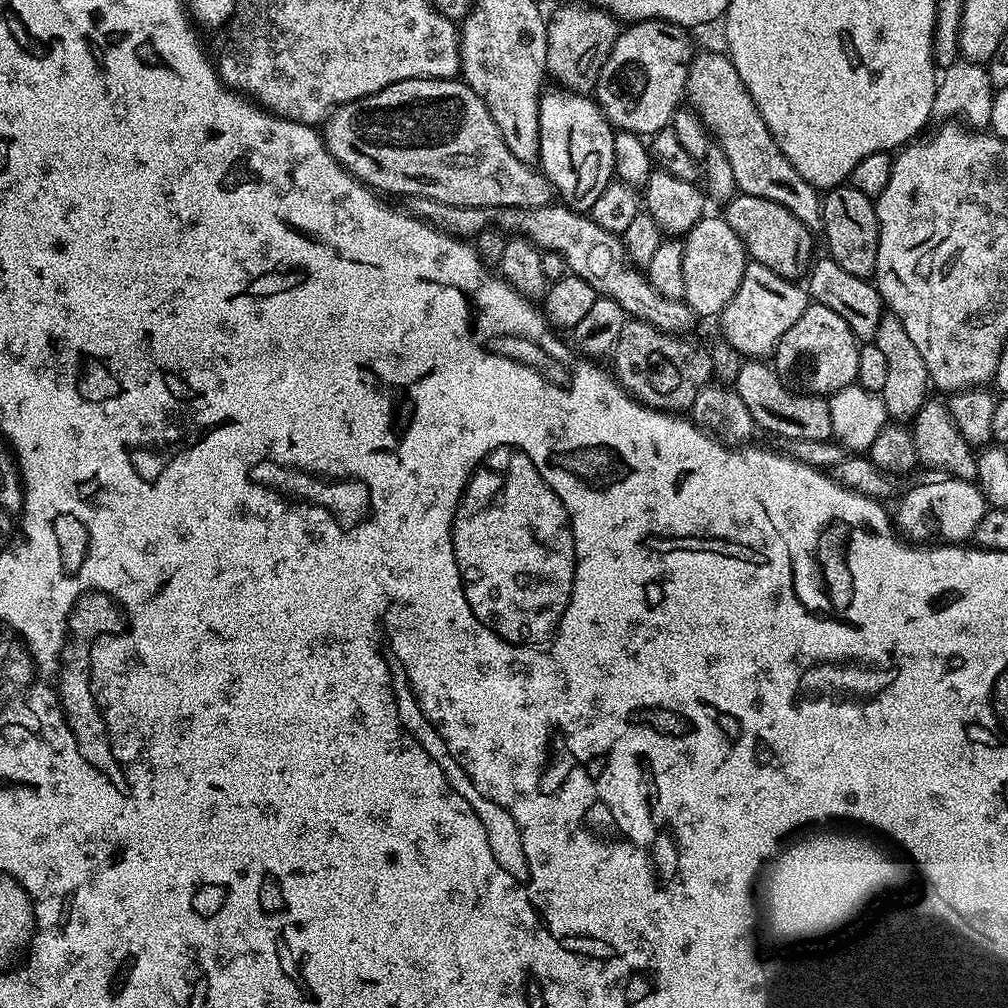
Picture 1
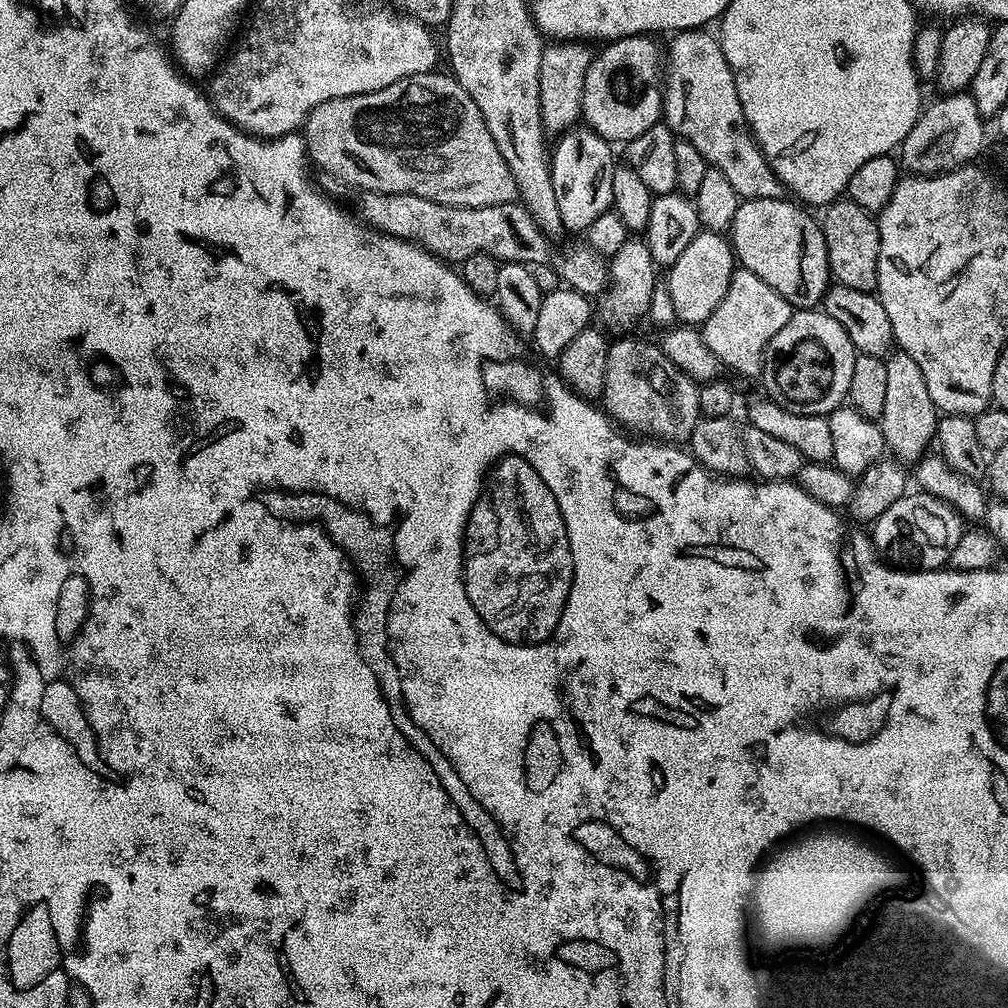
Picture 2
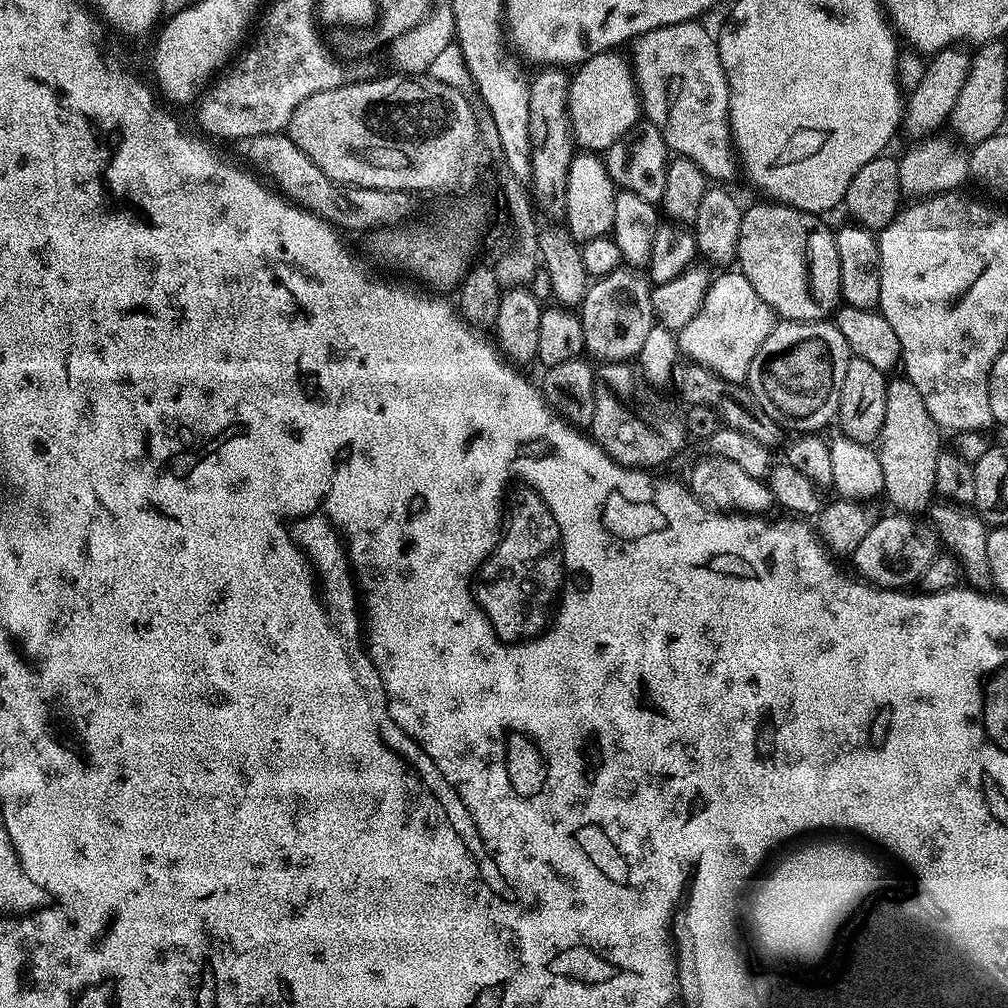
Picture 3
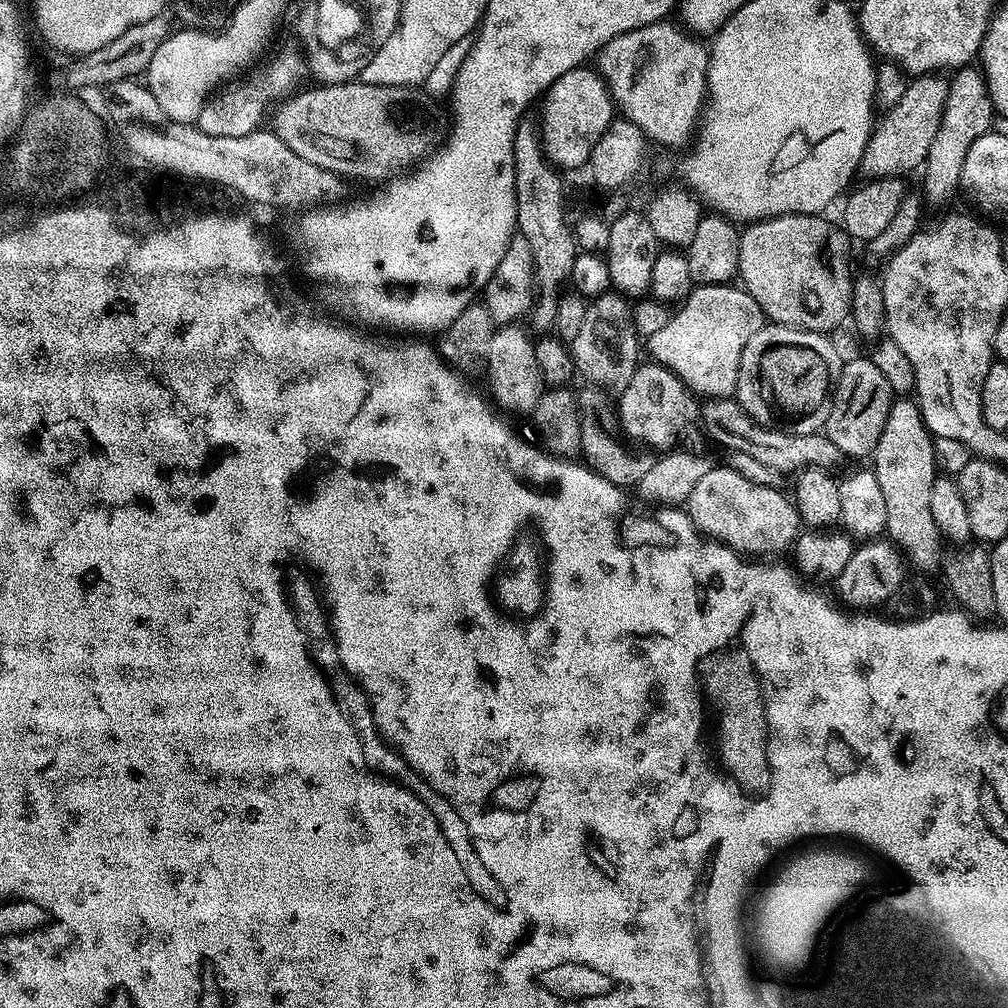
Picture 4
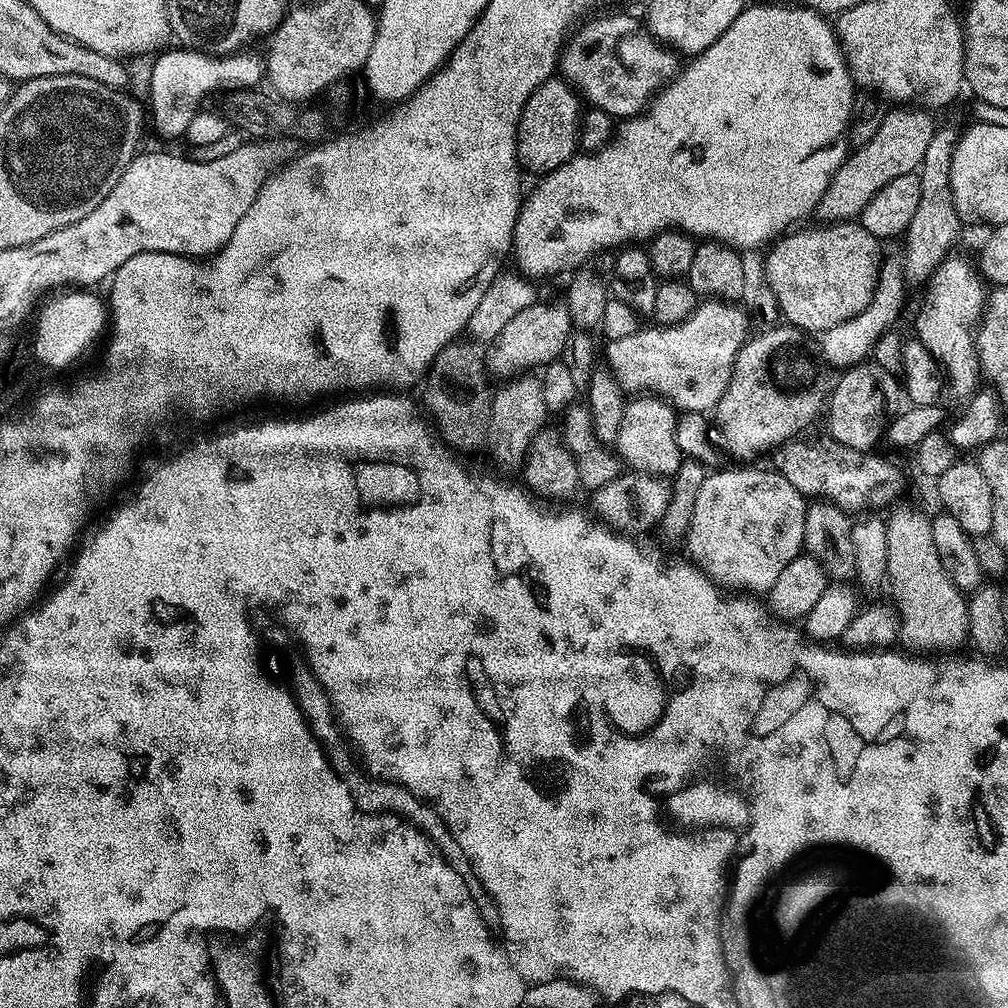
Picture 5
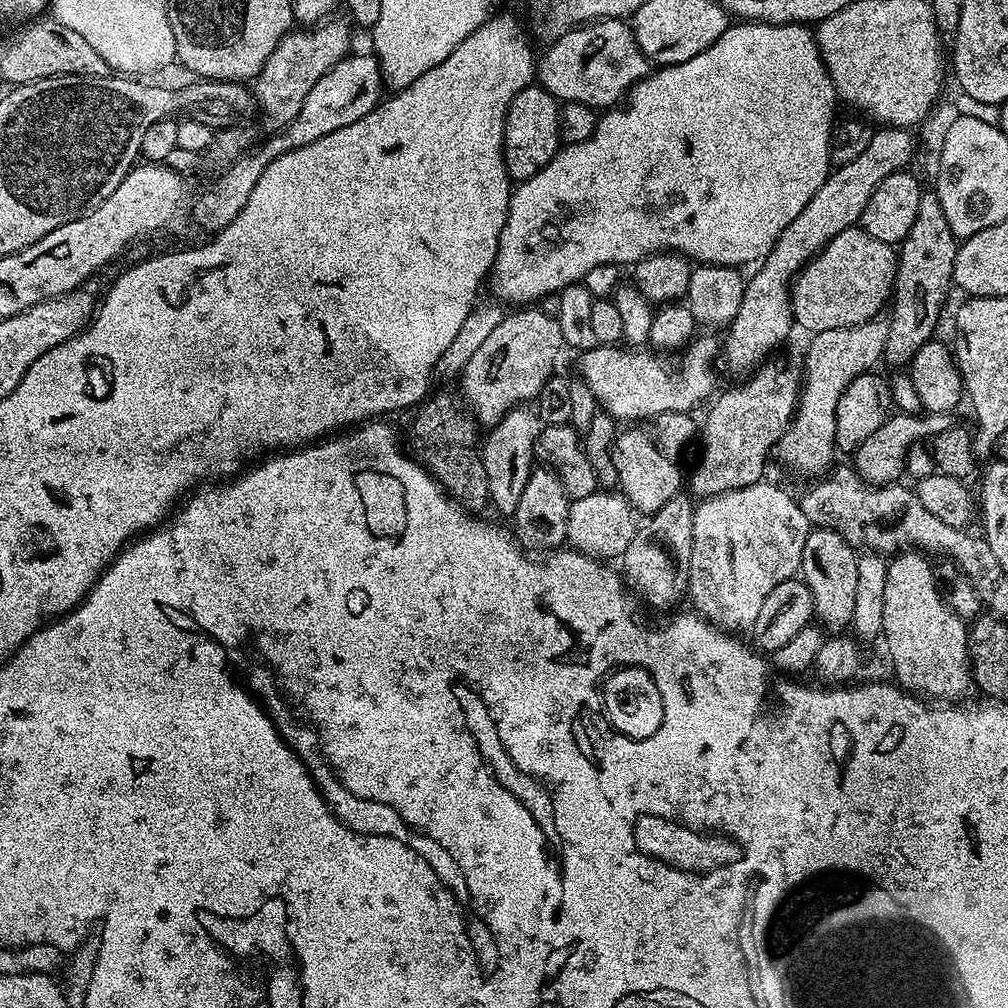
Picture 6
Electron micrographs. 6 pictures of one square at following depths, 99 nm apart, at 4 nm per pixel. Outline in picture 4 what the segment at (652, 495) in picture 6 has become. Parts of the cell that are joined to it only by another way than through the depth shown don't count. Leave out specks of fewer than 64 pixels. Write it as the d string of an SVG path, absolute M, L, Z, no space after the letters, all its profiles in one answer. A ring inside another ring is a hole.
M655 362L637 365L626 390L616 400L621 433L652 450L673 449L679 443L679 432L689 419L688 399L690 394L687 388L670 369Z

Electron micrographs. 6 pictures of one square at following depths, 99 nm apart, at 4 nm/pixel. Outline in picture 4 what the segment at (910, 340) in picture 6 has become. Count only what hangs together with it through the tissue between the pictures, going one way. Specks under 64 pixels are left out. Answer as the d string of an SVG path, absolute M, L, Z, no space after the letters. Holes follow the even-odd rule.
M976 66L957 68L948 80L946 106L942 110L942 122L934 142L930 145L930 154L926 154L922 165L924 172L924 192L922 200L925 205L933 204L940 208L947 200L952 200L956 192L961 191L962 162L966 162L966 153L978 137L986 135L993 127L994 109L988 93L988 84L984 81L983 71Z

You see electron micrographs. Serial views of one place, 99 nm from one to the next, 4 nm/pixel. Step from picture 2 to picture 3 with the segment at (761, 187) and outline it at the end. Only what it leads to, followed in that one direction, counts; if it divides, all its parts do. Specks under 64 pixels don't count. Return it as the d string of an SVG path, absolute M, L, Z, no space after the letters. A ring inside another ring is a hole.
M696 20L643 32L631 41L630 69L647 123L658 126L669 153L689 160L712 182L726 182L734 168L728 127L728 79L720 62L717 37Z

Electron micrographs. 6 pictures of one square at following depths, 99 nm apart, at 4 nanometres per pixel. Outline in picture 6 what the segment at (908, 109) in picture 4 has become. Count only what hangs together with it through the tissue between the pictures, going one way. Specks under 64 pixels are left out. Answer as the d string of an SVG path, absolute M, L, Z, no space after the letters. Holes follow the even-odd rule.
M887 126L881 127L879 131L873 135L870 146L866 146L866 150L862 150L862 154L858 154L858 158L829 171L826 182L822 182L822 186L818 186L818 194L814 194L814 198L810 198L810 202L806 202L802 214L798 214L798 218L794 218L794 222L790 222L790 226L786 226L786 230L782 230L778 242L755 269L757 272L753 276L747 277L742 307L739 308L738 314L733 318L731 324L727 325L726 331L723 333L725 336L722 336L723 367L725 364L732 372L748 374L775 353L772 351L791 334L792 328L794 329L792 281L803 272L805 264L820 253L834 237L842 234L847 228L855 228L859 225L862 210L866 210L866 202L870 202L870 194L874 194L874 190L878 190L878 182L882 182L882 178L895 172L903 172L911 165L908 163L911 162L912 155L916 152L916 140L912 137L913 133L906 128Z

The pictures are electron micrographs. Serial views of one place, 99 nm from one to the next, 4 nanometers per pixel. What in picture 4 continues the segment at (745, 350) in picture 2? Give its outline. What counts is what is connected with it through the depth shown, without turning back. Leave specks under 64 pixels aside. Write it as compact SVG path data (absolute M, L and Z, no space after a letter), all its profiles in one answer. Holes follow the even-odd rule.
M735 283L702 284L693 287L682 306L669 315L662 330L647 337L646 352L655 363L670 369L689 393L697 392L700 398L717 400L735 393L742 350L750 342L750 334L765 323L764 311L743 287Z

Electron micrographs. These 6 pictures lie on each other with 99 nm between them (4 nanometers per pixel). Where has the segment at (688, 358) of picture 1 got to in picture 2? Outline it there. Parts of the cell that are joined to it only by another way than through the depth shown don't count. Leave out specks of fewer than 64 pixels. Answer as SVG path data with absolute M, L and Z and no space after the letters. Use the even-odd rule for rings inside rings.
M616 338L609 343L602 397L604 411L621 429L633 428L644 435L641 437L656 442L691 441L694 426L702 419L699 408L701 385L686 375L659 343L632 339Z

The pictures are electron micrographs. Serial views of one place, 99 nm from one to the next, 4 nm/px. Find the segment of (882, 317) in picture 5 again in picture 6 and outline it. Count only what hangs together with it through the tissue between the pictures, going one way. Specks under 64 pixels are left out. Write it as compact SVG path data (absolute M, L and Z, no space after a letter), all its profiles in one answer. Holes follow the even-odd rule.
M884 318L868 320L864 324L855 324L849 328L835 328L822 330L811 337L808 344L808 353L802 363L802 383L798 388L798 399L794 405L792 421L778 445L778 456L785 460L800 476L820 478L833 467L832 459L838 456L835 436L835 415L838 414L838 402L843 392L860 375L871 373L876 368L875 364L881 363L886 346L888 321Z

